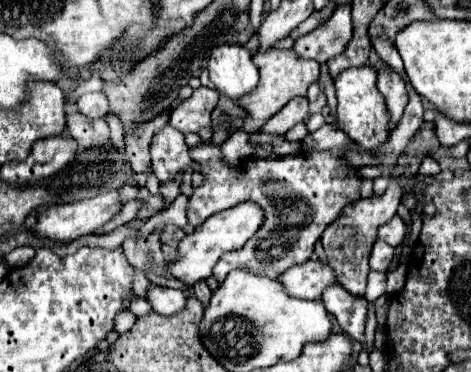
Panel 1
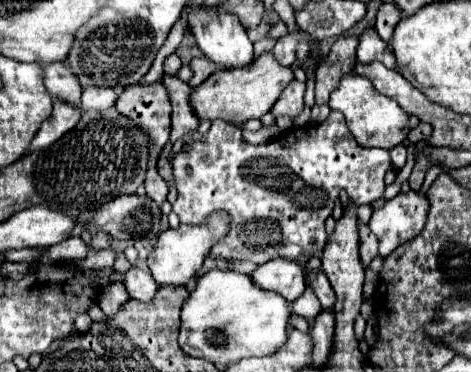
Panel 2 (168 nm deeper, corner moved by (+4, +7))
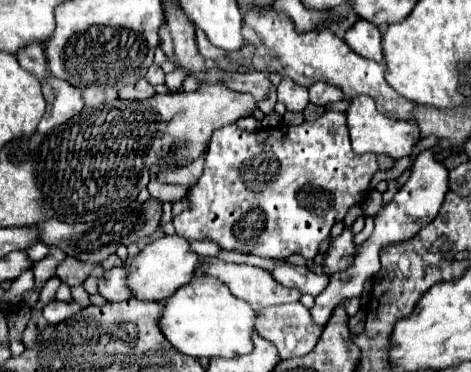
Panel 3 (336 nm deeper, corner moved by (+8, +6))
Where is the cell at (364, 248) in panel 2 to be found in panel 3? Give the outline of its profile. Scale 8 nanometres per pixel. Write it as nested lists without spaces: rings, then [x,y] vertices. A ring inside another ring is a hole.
[[[346,227],[342,231],[342,235],[332,241],[332,247],[328,249],[328,255],[326,255],[324,263],[322,263],[324,273],[332,275],[336,271],[348,269],[352,265],[352,261],[354,261],[354,255],[356,255],[354,233],[352,233],[352,227]]]

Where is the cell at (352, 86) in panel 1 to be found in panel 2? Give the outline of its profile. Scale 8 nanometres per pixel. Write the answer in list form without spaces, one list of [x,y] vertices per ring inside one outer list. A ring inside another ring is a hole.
[[[354,74],[344,76],[338,90],[332,92],[328,104],[332,110],[338,110],[346,116],[348,130],[352,132],[352,136],[362,148],[392,150],[394,146],[402,144],[410,132],[408,114],[396,104],[396,100],[386,98],[386,96],[376,96],[376,92],[372,92],[372,82],[368,78],[354,76]]]

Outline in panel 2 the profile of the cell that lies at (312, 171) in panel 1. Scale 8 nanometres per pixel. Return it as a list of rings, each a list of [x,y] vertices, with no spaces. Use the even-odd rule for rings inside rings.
[[[330,112],[330,116],[320,122],[320,124],[308,124],[308,126],[292,126],[288,130],[284,130],[278,138],[274,138],[272,142],[268,144],[260,144],[260,146],[254,146],[254,144],[248,144],[244,138],[242,138],[242,130],[234,124],[228,124],[224,120],[214,120],[212,122],[212,128],[210,132],[206,134],[206,142],[194,142],[188,146],[186,152],[178,152],[176,158],[172,160],[172,168],[174,168],[174,176],[176,176],[176,188],[178,188],[178,200],[174,202],[174,212],[178,214],[180,222],[184,224],[202,224],[210,214],[214,212],[228,212],[230,216],[230,230],[228,234],[216,242],[212,246],[212,252],[210,256],[212,258],[226,258],[226,260],[252,260],[256,264],[264,264],[272,258],[296,258],[300,254],[312,254],[312,256],[318,256],[326,244],[326,220],[332,216],[334,212],[334,204],[336,200],[340,198],[340,190],[346,190],[348,198],[352,202],[360,202],[360,204],[370,204],[378,198],[382,198],[384,194],[384,174],[388,172],[388,168],[392,166],[390,162],[390,152],[384,150],[384,148],[360,148],[360,144],[356,144],[356,140],[352,138],[350,130],[346,128],[346,122],[344,122],[344,116],[340,112]]]

